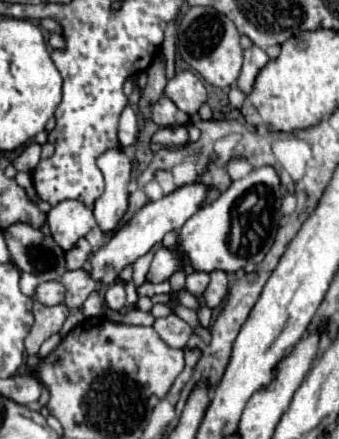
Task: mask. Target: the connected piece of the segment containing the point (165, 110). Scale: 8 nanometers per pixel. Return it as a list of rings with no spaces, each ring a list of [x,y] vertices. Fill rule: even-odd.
[[[161,97],[155,105],[153,105],[153,121],[159,127],[169,127],[177,123],[177,105],[169,99],[169,97]]]

